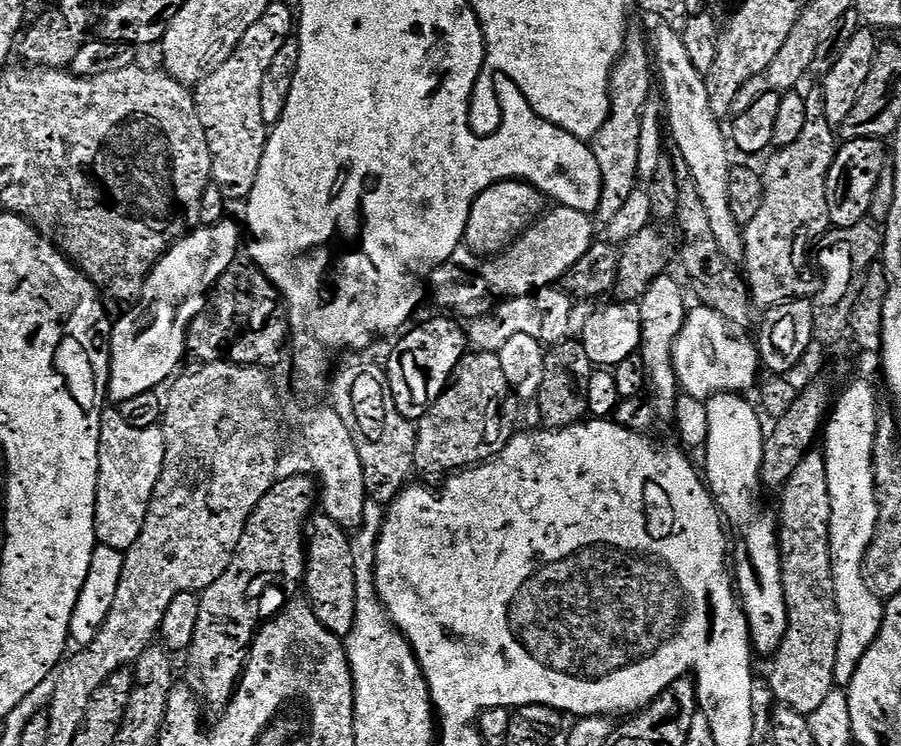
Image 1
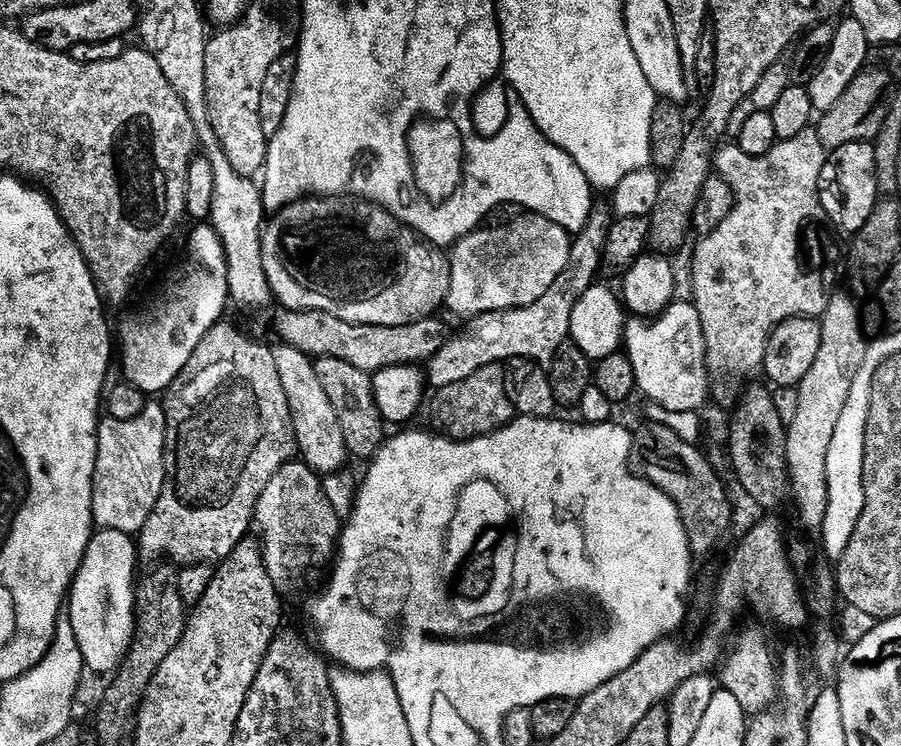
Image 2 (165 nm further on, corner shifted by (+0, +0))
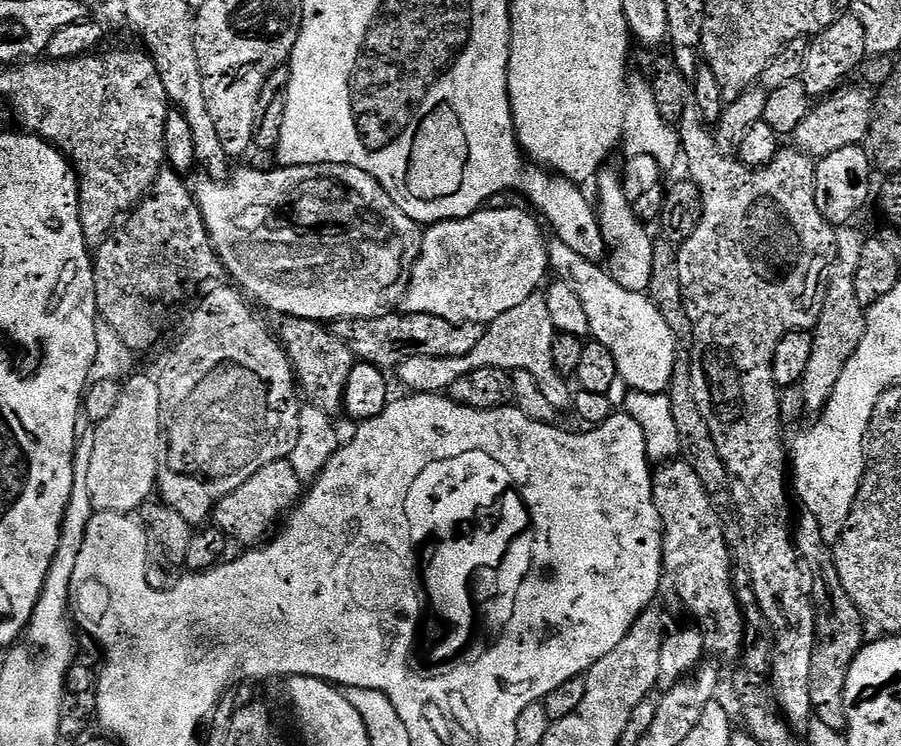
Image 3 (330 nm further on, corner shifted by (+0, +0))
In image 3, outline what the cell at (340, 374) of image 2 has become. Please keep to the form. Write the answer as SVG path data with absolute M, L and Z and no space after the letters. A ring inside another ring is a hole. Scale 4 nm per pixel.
M291 318L283 321L279 335L288 358L292 362L293 369L299 387L303 395L309 401L329 414L344 412L344 395L350 382L354 357L352 347L342 338L332 333L331 327L325 326L319 320L293 320Z

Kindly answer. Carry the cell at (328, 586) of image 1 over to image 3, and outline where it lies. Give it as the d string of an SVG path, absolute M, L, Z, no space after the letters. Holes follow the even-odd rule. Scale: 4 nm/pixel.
M275 460L270 466L266 466L258 474L254 474L254 478L250 478L250 482L246 482L246 486L242 486L234 494L230 494L222 500L214 513L215 527L222 529L235 543L237 540L240 544L248 544L244 546L259 545L281 523L282 517L291 513L292 509L301 503L302 488L300 492L300 486L302 486L302 480L295 473L294 466L288 460Z

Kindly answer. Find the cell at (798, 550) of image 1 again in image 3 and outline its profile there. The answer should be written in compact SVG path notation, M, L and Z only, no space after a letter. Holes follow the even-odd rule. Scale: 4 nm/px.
M856 226L841 227L836 233L836 258L830 269L822 314L812 332L810 366L806 366L806 374L802 381L806 406L808 412L812 414L823 412L829 398L834 394L834 388L838 386L838 378L842 378L844 364L850 362L864 337L866 308L858 302L858 290L854 290L854 278L858 274L858 262L862 258L865 239L865 233L860 233Z

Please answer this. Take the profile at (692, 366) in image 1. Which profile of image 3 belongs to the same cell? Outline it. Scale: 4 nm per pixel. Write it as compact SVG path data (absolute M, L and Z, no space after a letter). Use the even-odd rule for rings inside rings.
M555 238L548 240L548 263L553 273L565 272L568 275L565 276L567 283L572 285L574 294L582 298L582 306L586 306L591 339L606 346L610 354L614 354L620 380L634 392L645 392L648 395L667 393L672 387L672 375L676 373L678 363L678 332L670 326L670 322L666 322L662 310L652 301L651 295L631 292L626 290L626 286L618 286L607 267L582 258L582 254L574 254L566 242Z

